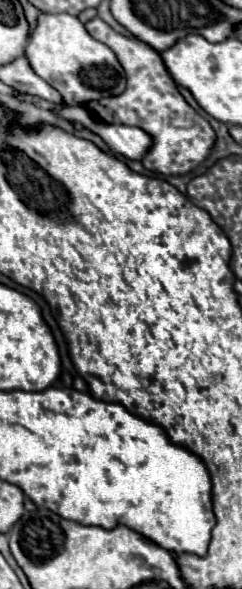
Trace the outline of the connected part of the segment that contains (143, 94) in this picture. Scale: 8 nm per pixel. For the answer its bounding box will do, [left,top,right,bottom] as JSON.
[86,16,216,176]

